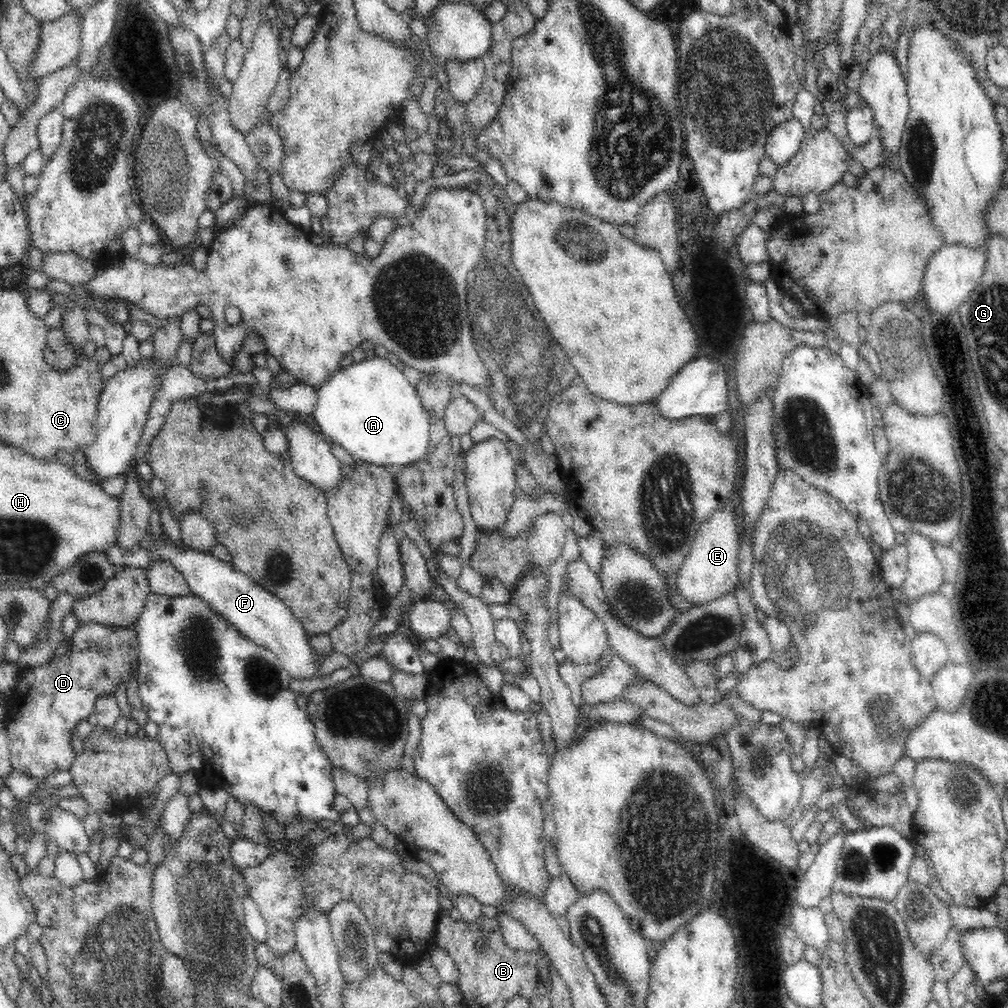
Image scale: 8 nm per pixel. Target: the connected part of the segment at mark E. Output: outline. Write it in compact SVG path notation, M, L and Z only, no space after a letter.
M736 500L712 512L704 520L694 538L690 554L677 571L677 593L693 606L720 599L726 593L732 593L739 584L739 550L743 534L740 535L740 522L736 520L741 519L742 513L734 510L735 505Z

